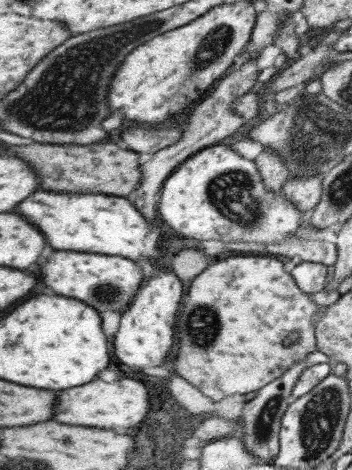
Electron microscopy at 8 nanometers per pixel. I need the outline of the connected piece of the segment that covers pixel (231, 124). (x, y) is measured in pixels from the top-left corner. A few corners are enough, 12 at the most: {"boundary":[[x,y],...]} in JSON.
{"boundary":[[256,57],[231,67],[188,111],[182,136],[142,158],[129,196],[152,222],[164,179],[232,136],[231,104],[256,84]]}

